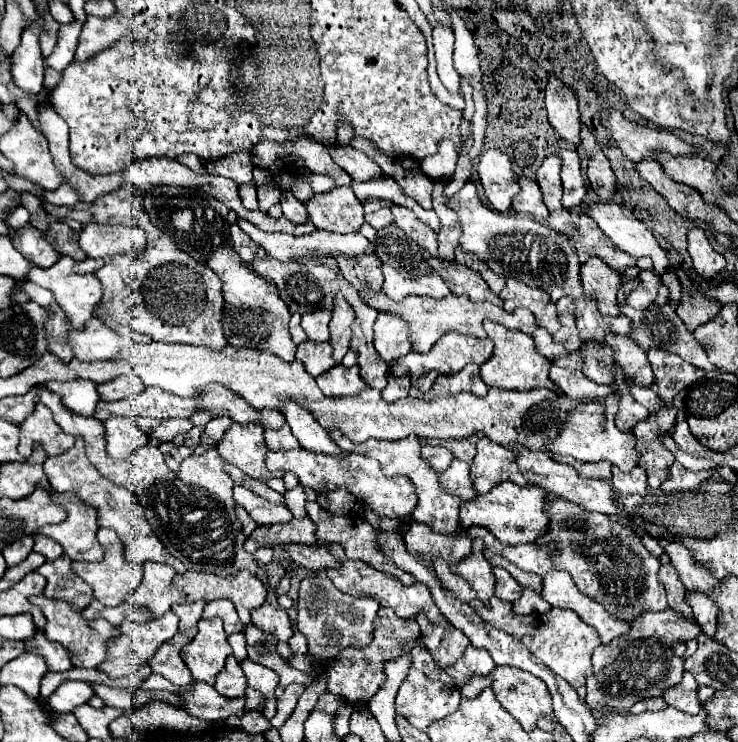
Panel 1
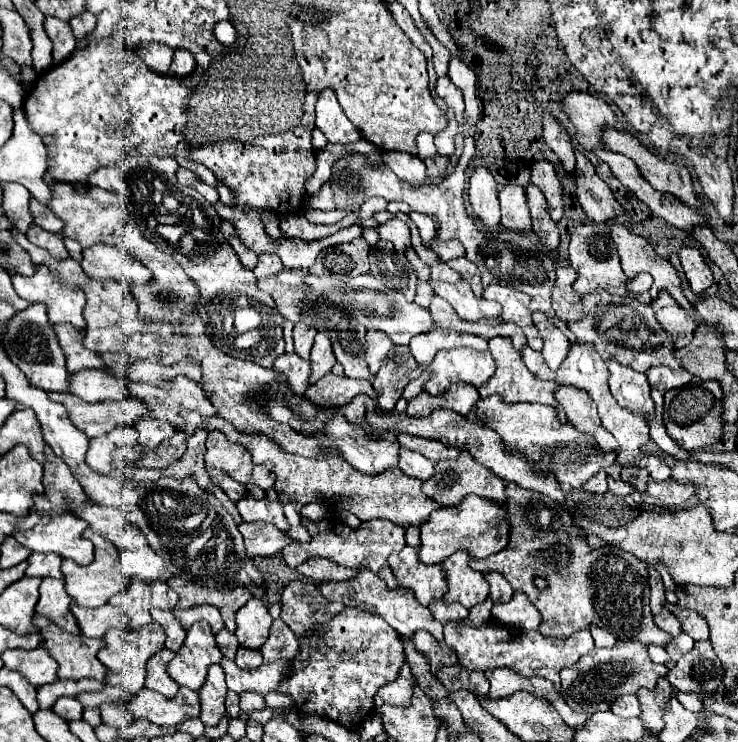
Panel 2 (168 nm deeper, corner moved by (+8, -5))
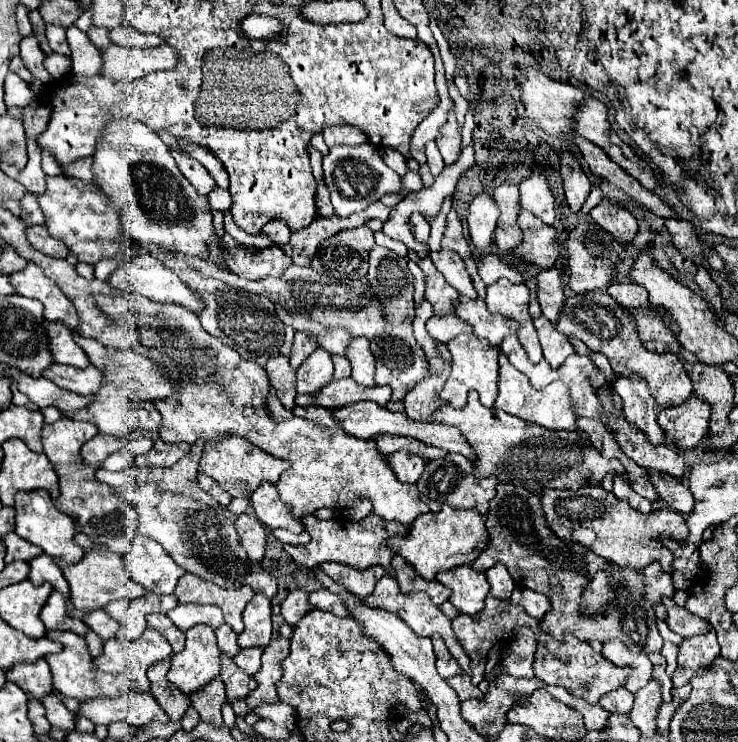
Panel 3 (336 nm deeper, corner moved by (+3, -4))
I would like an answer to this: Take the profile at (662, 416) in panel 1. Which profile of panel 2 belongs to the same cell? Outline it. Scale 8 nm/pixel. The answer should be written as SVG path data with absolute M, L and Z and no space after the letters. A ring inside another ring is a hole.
M624 467L622 469L622 475L620 475L622 481L630 483L636 491L646 491L646 483L648 483L648 471L646 469L638 469L638 467Z

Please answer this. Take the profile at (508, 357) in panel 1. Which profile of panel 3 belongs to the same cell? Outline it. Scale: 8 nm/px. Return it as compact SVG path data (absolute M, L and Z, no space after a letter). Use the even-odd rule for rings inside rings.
M505 354L499 356L499 396L495 400L495 408L503 410L507 414L525 418L529 422L537 422L551 430L577 430L577 416L573 412L569 388L563 382L553 382L543 390L535 390L529 382L529 378L519 372Z

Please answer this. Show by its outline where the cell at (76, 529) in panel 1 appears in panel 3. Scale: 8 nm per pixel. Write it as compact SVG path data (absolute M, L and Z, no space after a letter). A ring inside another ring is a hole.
M33 490L33 492L17 492L15 494L15 510L17 510L17 528L15 532L25 538L27 542L39 546L49 556L61 556L67 562L81 562L85 550L73 542L73 536L77 534L73 518L67 514L61 514L55 510L51 496L45 490Z

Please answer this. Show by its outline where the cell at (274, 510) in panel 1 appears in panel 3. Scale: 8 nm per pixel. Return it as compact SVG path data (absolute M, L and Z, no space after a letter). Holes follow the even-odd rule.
M267 482L265 486L259 486L251 494L251 504L253 504L257 518L263 522L263 526L271 530L285 528L293 534L299 534L303 530L301 522L293 522L293 518L289 518L289 510L285 510L285 504L281 502L275 486L269 486Z

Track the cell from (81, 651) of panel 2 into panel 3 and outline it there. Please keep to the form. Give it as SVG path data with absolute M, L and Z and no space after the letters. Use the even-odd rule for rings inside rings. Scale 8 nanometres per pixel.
M47 630L49 640L59 640L63 644L63 650L59 654L47 654L45 660L51 666L53 674L53 688L61 692L63 696L71 696L77 700L89 700L89 698L103 698L103 696L113 696L119 694L123 684L117 684L117 676L105 674L97 668L95 658L89 654L85 638L73 634L73 632L57 632L57 630Z

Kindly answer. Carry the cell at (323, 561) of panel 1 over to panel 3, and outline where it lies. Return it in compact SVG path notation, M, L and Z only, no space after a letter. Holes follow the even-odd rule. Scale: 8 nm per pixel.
M323 562L317 568L329 578L333 578L337 584L345 586L357 598L363 598L369 592L373 592L373 586L377 584L377 580L385 576L385 570L381 566L371 566L367 570L355 570L351 566L337 564L337 562Z

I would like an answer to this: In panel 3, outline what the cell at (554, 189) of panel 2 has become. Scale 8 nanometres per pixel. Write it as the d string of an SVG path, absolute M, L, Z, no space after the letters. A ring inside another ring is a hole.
M533 174L525 182L521 182L521 208L533 212L545 224L553 224L555 220L555 196L551 194L549 182L545 174Z

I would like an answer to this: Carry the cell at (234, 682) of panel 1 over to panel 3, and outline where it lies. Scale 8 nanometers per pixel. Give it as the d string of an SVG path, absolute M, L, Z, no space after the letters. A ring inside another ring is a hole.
M221 678L211 680L207 686L191 694L191 706L199 712L203 722L223 726L223 716L221 716L221 706L227 702L225 686Z

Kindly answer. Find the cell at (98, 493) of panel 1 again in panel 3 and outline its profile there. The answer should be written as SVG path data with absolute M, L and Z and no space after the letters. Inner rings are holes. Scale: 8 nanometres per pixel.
M143 534L133 538L133 546L123 558L129 578L151 592L173 594L177 580L185 574L185 570L181 570L181 566L177 566L169 554L165 554L165 550L153 542L153 538Z

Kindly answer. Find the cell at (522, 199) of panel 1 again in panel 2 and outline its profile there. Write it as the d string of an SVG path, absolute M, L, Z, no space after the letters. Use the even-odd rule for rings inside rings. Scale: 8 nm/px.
M506 185L498 193L500 201L500 211L502 211L502 221L500 225L506 231L530 231L532 221L530 221L530 211L526 207L526 191L520 185Z

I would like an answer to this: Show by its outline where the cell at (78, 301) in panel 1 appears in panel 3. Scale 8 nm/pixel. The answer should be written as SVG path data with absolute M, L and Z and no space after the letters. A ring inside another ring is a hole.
M29 262L27 270L21 270L9 278L17 294L27 298L37 298L43 302L47 320L65 322L65 326L69 328L75 328L79 324L79 316L73 302L69 302L65 294L61 294L59 286L49 276L45 276L45 272L37 264Z

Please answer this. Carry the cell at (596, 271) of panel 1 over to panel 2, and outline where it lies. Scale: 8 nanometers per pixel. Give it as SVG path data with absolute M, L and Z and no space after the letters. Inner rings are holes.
M572 267L556 269L556 283L552 287L552 311L562 321L574 321L584 315L584 307L580 303L580 293L572 289L576 281L576 271Z

